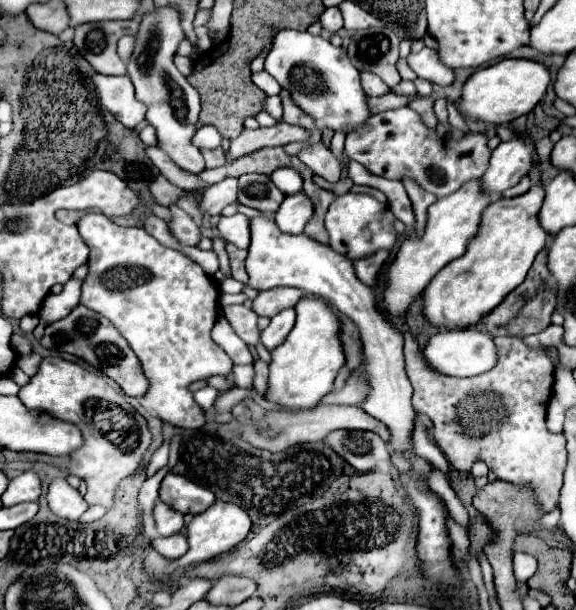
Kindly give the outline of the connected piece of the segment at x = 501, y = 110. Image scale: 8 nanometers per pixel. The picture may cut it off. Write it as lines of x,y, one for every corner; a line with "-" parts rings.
505,58
493,66
477,70
463,86
463,96
457,102
461,112
471,120
483,120
489,124
505,124
519,116
533,112
551,82
551,72
547,64
523,58

